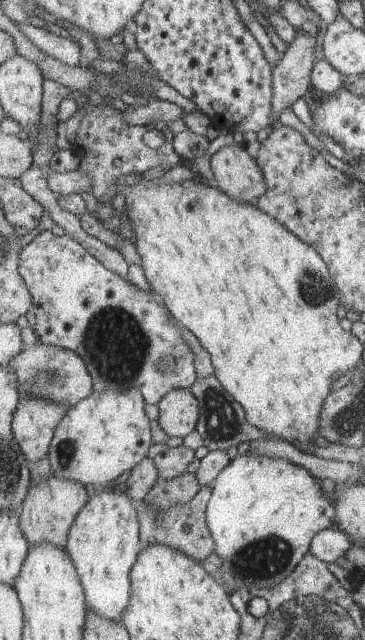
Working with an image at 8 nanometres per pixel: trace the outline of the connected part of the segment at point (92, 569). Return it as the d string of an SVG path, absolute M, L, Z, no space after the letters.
M97 490L95 495L89 498L86 506L76 517L75 523L69 532L66 550L70 553L73 563L76 565L80 578L87 594L88 612L94 611L107 619L120 621L126 612L130 602L130 570L137 563L138 554L143 550L141 542L141 524L139 521L139 504L128 494L119 490Z

